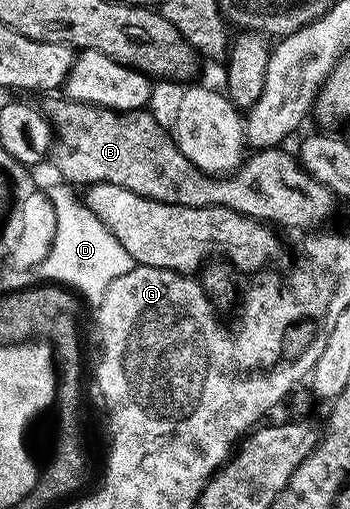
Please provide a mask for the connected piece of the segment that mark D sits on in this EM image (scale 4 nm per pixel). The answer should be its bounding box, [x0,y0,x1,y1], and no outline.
[39,185,135,305]

